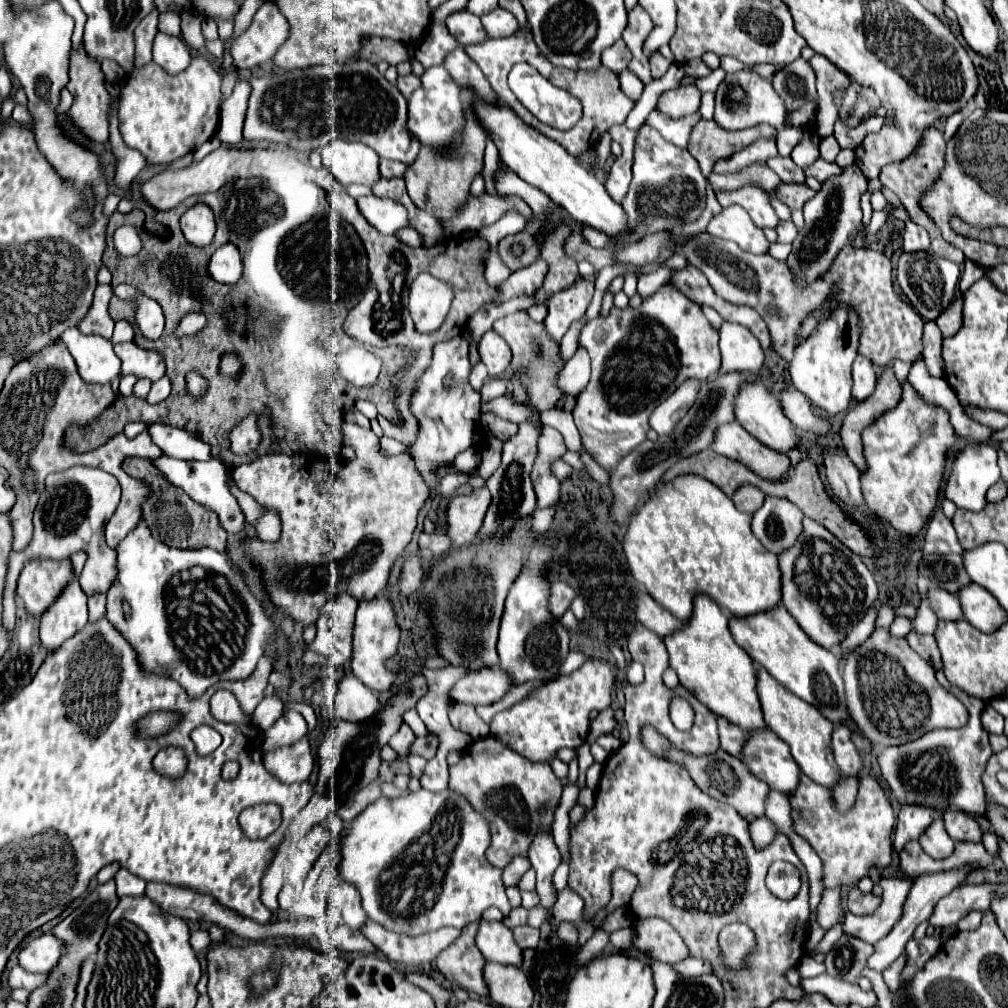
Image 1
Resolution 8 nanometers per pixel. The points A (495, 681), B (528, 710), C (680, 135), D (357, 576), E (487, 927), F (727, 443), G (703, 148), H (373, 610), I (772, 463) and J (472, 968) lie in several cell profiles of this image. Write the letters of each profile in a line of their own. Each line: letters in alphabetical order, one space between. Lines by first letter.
A
B
C
D
E
F I
G
H
J

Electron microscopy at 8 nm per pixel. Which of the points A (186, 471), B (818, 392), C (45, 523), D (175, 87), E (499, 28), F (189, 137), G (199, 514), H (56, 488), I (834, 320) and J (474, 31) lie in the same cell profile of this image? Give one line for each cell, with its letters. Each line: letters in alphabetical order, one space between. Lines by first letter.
A
B I
C H
D F
E
G
J

